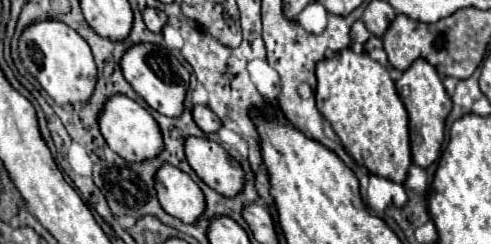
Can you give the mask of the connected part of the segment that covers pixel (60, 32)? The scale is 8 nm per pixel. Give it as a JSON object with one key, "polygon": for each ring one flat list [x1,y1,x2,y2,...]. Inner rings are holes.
{"polygon":[[41,21,27,27,19,39,19,57,57,105,87,103,97,85,97,65,87,41,61,21]]}

